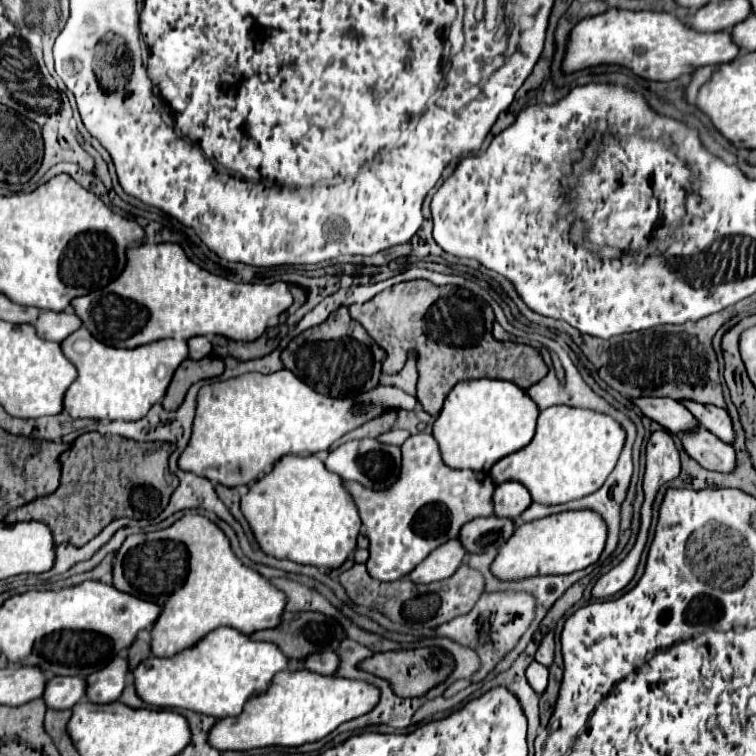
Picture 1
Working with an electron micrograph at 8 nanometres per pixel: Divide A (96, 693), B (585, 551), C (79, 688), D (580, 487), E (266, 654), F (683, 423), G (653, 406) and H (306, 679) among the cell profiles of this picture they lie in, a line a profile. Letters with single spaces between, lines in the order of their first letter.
A
B
C
D
E
F G
H

